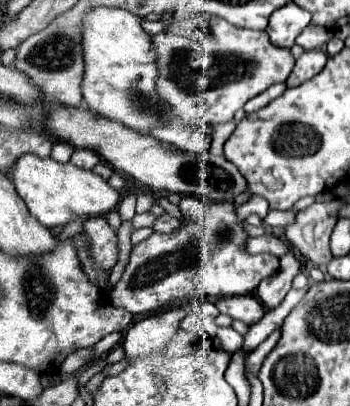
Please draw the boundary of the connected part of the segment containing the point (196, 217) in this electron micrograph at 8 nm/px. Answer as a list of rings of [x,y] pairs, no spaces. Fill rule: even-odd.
[[[183,196],[179,208],[185,220],[175,234],[151,234],[133,248],[121,280],[109,292],[115,306],[121,306],[131,314],[147,314],[197,296],[219,298],[251,294],[263,278],[277,270],[277,256],[249,256],[241,248],[247,234],[235,214],[235,204],[203,202],[197,196]]]

